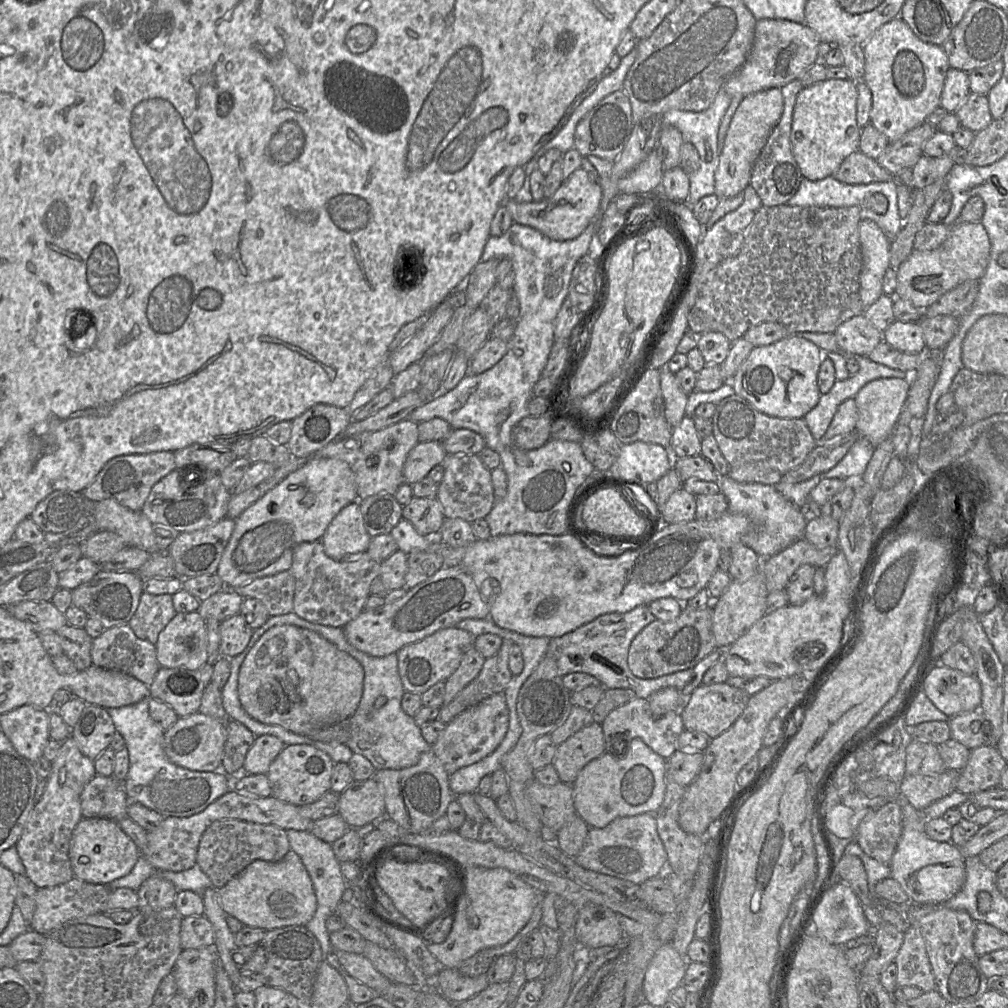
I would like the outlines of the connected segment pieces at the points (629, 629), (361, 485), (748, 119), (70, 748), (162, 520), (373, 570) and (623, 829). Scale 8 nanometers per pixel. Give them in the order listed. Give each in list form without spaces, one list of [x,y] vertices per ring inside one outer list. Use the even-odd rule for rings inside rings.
[[[640,605],[626,613],[604,614],[561,637],[551,638],[545,656],[551,656],[555,660],[562,677],[570,673],[587,673],[596,677],[606,689],[631,689],[637,698],[648,699],[656,691],[668,687],[681,691],[693,679],[693,668],[655,679],[641,679],[633,675],[628,666],[628,652],[633,639],[655,620],[648,605]],[[594,654],[619,667],[621,673],[596,662],[592,657]]]
[[[406,419],[378,431],[338,437],[310,458],[335,458],[346,462],[355,475],[358,500],[362,500],[381,492],[394,495],[398,487],[405,483],[404,463],[417,443],[419,443],[418,423]]]
[[[781,88],[766,89],[742,99],[731,120],[715,171],[715,194],[719,199],[731,198],[743,193],[750,184],[753,166],[767,143],[771,131],[779,122],[782,112]]]
[[[72,737],[61,742],[42,798],[36,802],[24,830],[16,843],[16,850],[26,869],[26,876],[38,887],[64,884],[74,877],[69,857],[70,841],[77,824],[83,818],[81,793],[96,776],[94,760],[85,756]]]
[[[175,469],[157,482],[149,496],[147,497],[141,513],[144,514],[152,524],[162,524],[166,527],[171,527],[178,533],[193,532],[208,526],[211,526],[218,521],[227,517],[228,503],[231,498],[231,492],[222,483],[220,473],[208,471],[208,490],[200,489],[198,492],[193,492],[193,486],[201,483],[201,474],[193,485],[188,480],[188,475],[184,477],[182,482],[182,471]]]
[[[320,540],[304,542],[294,548],[293,561],[290,568],[295,579],[294,613],[310,622],[333,627],[344,627],[364,610],[366,600],[371,595],[370,585],[380,575],[381,562],[372,559],[366,551],[362,554],[348,557],[342,560],[330,558],[326,555]]]
[[[654,814],[616,818],[604,828],[590,828],[574,861],[579,866],[641,885],[666,870],[667,853],[657,832]]]

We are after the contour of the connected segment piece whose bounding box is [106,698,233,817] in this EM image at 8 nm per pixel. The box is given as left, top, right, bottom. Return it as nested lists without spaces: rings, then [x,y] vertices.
[[[149,699],[122,706],[118,708],[106,708],[111,716],[115,729],[123,736],[129,753],[129,769],[124,780],[127,795],[131,802],[136,802],[154,810],[163,817],[189,817],[202,812],[212,802],[232,789],[233,778],[222,770],[212,772],[193,771],[172,763],[165,755],[163,749],[163,730],[150,716]]]

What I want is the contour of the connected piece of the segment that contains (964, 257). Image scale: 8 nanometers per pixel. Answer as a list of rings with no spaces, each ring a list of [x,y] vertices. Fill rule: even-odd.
[[[957,222],[944,243],[932,251],[914,251],[897,269],[895,298],[910,301],[919,309],[926,309],[946,292],[969,281],[979,281],[990,260],[991,244],[980,222]]]

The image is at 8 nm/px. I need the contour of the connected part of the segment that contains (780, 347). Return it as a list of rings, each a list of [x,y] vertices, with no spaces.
[[[790,334],[769,345],[754,347],[730,379],[735,394],[768,416],[803,418],[820,399],[818,371],[823,354],[813,342],[796,334]]]

